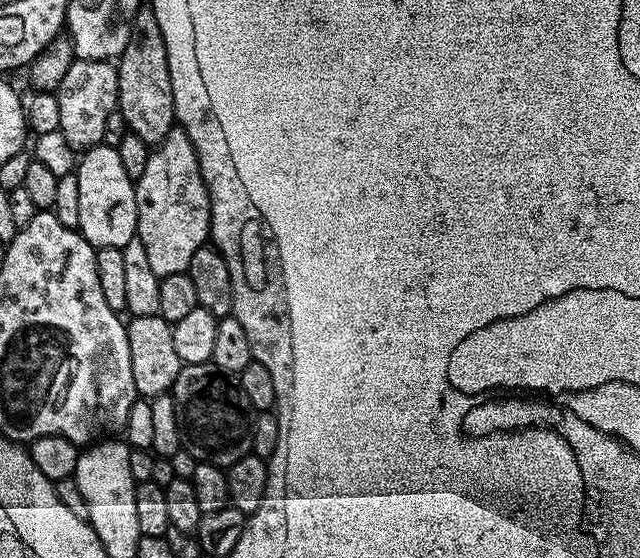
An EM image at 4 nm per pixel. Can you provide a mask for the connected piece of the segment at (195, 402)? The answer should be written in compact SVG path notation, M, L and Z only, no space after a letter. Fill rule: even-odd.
M212 362L187 363L175 377L171 394L184 446L200 462L228 469L252 452L255 412L243 393L240 378L220 371Z

